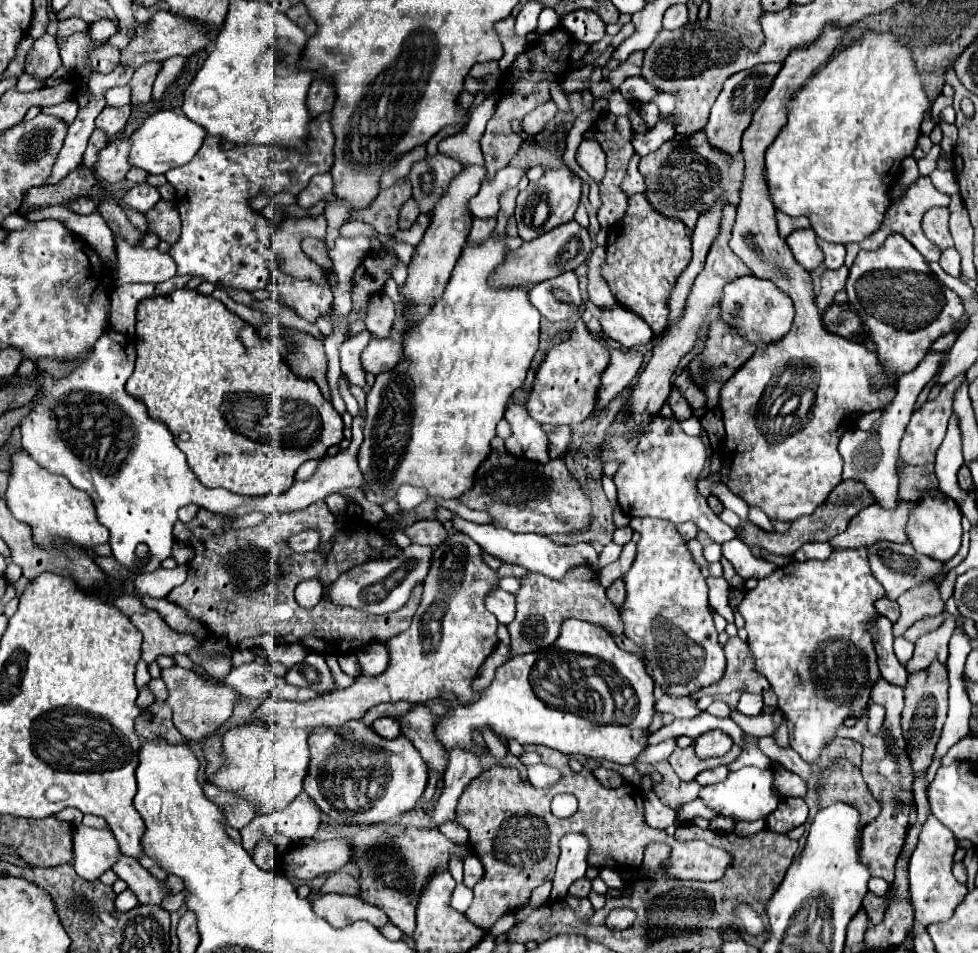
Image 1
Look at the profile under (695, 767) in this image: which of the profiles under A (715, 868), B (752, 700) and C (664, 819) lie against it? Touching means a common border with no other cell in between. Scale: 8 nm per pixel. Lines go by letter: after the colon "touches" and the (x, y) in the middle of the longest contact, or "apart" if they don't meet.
A: apart
B: apart
C: apart

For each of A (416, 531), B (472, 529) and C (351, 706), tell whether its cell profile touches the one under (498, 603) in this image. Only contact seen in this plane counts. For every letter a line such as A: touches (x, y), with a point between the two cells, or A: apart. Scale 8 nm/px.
A: apart
B: apart
C: touches (488, 608)

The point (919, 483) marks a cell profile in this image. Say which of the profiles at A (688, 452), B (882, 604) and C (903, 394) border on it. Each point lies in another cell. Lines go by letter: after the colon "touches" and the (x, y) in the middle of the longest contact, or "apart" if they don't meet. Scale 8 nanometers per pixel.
A: apart
B: apart
C: touches (898, 484)

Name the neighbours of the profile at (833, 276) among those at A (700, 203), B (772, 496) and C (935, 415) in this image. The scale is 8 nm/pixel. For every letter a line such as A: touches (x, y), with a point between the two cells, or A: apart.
A: apart
B: touches (817, 305)
C: apart

